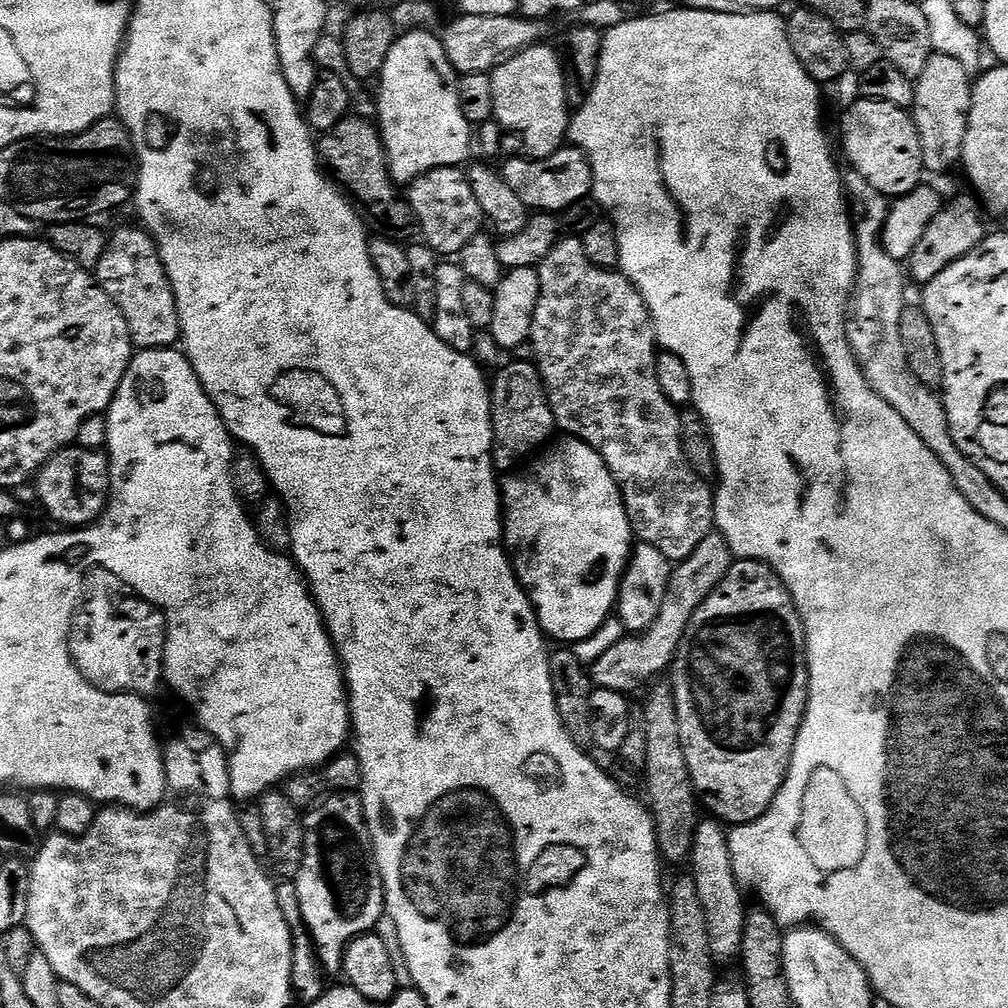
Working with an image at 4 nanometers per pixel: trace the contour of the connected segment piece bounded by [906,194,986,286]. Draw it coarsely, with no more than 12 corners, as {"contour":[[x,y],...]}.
{"contour":[[977,197],[941,203],[907,275],[923,286],[986,235]]}

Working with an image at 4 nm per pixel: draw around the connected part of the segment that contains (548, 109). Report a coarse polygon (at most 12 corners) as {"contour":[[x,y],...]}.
{"contour":[[531,44],[492,69],[495,123],[533,160],[570,132],[559,51]]}

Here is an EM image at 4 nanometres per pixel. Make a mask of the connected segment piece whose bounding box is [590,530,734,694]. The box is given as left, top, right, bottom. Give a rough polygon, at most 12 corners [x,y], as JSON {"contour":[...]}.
{"contour":[[713,530],[673,567],[658,618],[590,664],[633,694],[671,669],[690,618],[734,557]]}

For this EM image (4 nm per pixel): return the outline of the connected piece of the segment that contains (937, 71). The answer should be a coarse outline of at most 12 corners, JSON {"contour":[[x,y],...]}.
{"contour":[[933,54],[910,109],[929,173],[961,163],[973,77]]}

